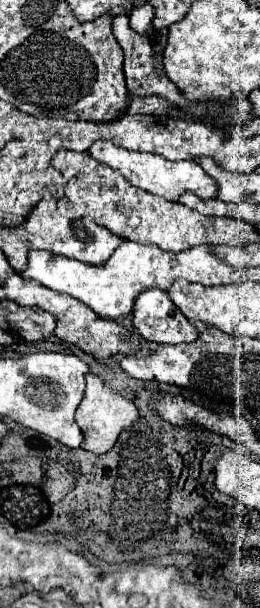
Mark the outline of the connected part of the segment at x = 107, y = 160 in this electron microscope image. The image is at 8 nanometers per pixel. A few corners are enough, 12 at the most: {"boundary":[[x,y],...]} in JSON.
{"boundary":[[96,141],[90,157],[132,185],[176,201],[184,191],[216,197],[196,161],[124,151]]}

